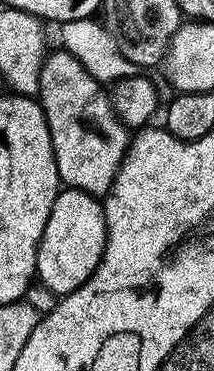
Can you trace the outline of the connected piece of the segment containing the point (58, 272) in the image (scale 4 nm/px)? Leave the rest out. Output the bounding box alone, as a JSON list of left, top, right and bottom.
[37,188,106,296]

